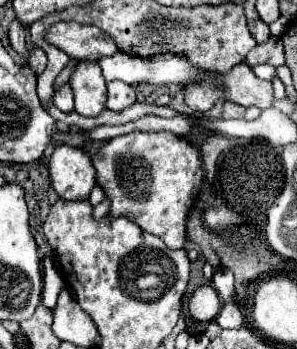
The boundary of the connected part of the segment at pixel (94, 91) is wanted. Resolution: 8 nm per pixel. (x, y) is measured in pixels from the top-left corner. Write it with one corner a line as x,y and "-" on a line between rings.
78,61
70,75
70,87
74,91
76,113
94,117
106,109
106,81
98,61

